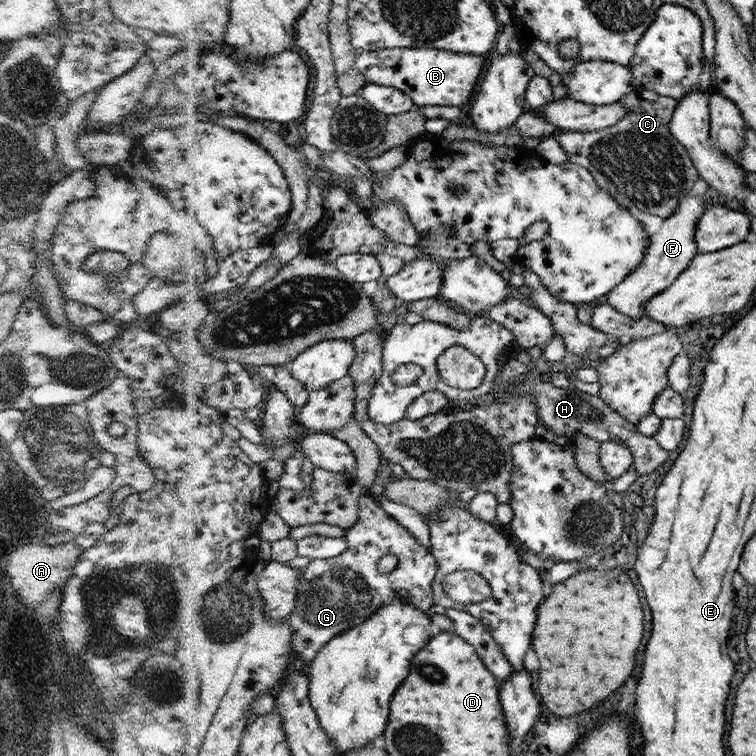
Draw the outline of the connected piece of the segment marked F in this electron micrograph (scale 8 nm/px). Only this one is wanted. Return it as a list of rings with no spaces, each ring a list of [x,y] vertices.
[[[690,194],[683,199],[677,211],[668,216],[660,230],[651,236],[650,246],[646,250],[646,256],[642,260],[641,266],[626,276],[626,279],[622,280],[620,284],[617,284],[617,287],[613,288],[603,301],[634,322],[645,319],[644,306],[648,304],[648,300],[652,300],[656,294],[661,294],[668,289],[670,284],[678,279],[678,276],[685,272],[686,268],[689,268],[693,258],[700,252],[696,241],[697,226],[706,205],[704,196]]]

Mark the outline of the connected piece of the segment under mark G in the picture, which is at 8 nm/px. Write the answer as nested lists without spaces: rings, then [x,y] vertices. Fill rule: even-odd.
[[[372,494],[362,495],[360,508],[358,523],[344,528],[349,549],[336,558],[311,561],[300,583],[297,608],[290,617],[294,628],[293,646],[311,661],[332,640],[366,623],[396,598],[410,600],[410,605],[422,610],[431,610],[436,602],[433,588],[438,564],[433,550],[420,544],[412,530],[388,514]],[[388,554],[398,556],[398,565],[392,572],[381,574],[378,564]]]

